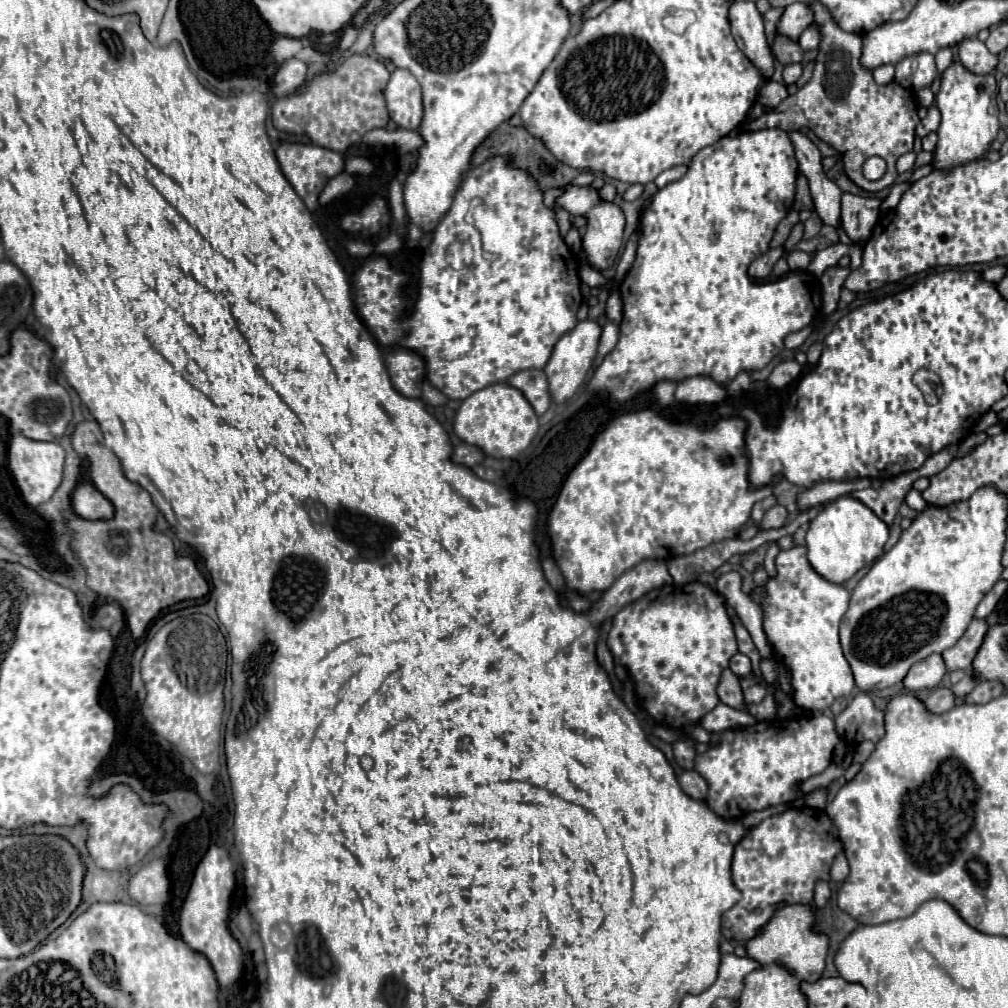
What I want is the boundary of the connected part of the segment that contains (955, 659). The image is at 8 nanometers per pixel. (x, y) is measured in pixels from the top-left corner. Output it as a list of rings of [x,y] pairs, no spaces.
[[[973,619],[971,625],[967,627],[965,635],[951,649],[943,651],[943,659],[945,659],[949,671],[971,667],[981,643],[987,635],[987,629],[989,629],[989,625],[985,619]]]

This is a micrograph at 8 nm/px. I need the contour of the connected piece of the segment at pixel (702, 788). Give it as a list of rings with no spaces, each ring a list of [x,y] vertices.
[[[685,771],[679,777],[679,785],[695,801],[703,801],[705,795],[707,795],[707,783],[705,783],[705,779],[697,771]]]

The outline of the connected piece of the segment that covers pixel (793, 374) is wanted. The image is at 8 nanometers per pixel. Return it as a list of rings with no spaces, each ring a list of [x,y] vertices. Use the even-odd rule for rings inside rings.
[[[791,359],[791,361],[779,363],[779,365],[773,369],[773,373],[767,377],[767,383],[769,383],[771,387],[775,387],[775,389],[783,389],[783,387],[787,387],[789,383],[797,381],[799,375],[801,375],[801,365],[799,365],[795,359]]]

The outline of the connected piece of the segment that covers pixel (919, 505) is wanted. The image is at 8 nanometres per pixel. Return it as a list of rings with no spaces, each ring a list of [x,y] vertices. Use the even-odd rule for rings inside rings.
[[[911,489],[911,491],[907,493],[907,505],[909,505],[911,509],[915,509],[915,511],[923,511],[923,509],[927,507],[925,499],[921,497],[921,493],[919,493],[917,489]]]

